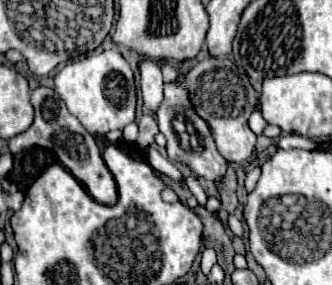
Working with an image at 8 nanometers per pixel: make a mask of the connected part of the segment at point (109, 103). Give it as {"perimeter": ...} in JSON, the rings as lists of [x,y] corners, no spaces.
{"perimeter":[[[113,49],[65,65],[55,75],[55,93],[65,101],[69,113],[75,115],[91,135],[105,135],[107,131],[123,129],[135,119],[137,99],[133,71],[123,55]]]}

